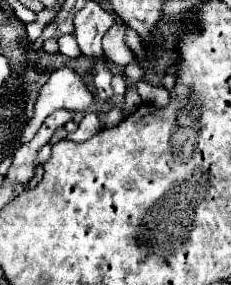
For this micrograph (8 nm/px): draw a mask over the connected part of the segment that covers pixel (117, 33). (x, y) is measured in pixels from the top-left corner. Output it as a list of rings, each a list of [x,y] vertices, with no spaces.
[[[114,21],[112,27],[106,31],[102,39],[102,47],[104,47],[106,59],[112,61],[114,65],[126,67],[128,63],[136,61],[134,51],[126,43],[126,27],[120,21]]]

